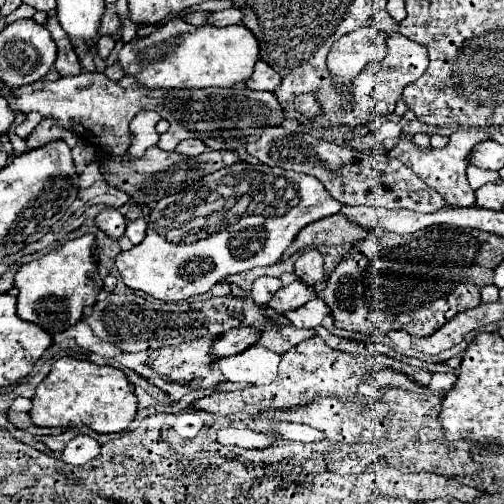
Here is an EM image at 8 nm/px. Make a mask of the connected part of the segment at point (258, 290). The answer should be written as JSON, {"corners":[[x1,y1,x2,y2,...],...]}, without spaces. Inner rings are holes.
{"corners":[[259,277,253,281,253,289,251,289,251,297,255,301,255,305,267,305,269,299,279,291,281,287,281,279,275,277]]}

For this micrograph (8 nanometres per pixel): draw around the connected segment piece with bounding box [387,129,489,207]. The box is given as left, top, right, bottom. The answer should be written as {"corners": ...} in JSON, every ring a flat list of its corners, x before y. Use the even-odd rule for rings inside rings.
{"corners":[[481,129,455,131,443,149,435,149,435,147,423,149,423,147,417,147,409,137,403,137,387,155,403,161,409,169,413,169,413,173,417,173,419,179,429,183,429,187,433,187,441,197,445,197,445,203,449,203,449,207,471,207,475,205,475,191,469,187,465,171,469,167,471,151,475,149,475,145,483,141,489,141,489,133]]}

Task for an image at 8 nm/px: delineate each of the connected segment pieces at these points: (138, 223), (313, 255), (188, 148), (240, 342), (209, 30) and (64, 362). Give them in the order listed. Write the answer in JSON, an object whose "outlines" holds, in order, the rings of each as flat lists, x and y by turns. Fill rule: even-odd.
{"outlines":[[[135,219,135,221,129,221,129,223,127,223,125,235,131,239,133,245,137,245,137,243,143,241,143,237,145,237,145,227,147,227,147,223,145,223,143,219]],[[305,247,305,251,301,251,295,261,295,275,309,285,323,281,323,255,317,247]],[[185,139,177,145,175,151,183,153,183,155,189,155,189,157,197,157,197,155,205,153,207,147,205,147,205,143,201,143,201,139]],[[235,327,233,331,227,331,215,339,213,355,223,359,235,353,241,353,253,343,257,343,259,337,261,337,261,331,257,331,255,327]],[[173,17,147,37,133,37,129,43,123,43,117,65,121,65,127,77,137,79,141,87,155,91,155,89,209,89,209,87,233,87,235,83,247,81,253,73,253,65,259,59,259,43,251,35,245,25,231,25,231,27,211,27,209,23,203,27,195,27,183,21,183,17]],[[73,357,55,361,51,373,39,383,33,397,31,419,39,427,91,427,97,433,125,431,137,411,137,397,123,371,111,365,97,365]]]}

